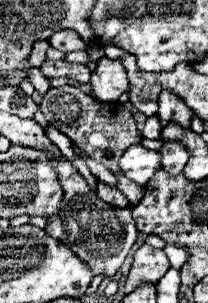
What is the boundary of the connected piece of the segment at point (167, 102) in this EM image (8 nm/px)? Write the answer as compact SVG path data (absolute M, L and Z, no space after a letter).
M164 90L158 98L158 118L162 124L168 124L170 120L178 122L178 124L184 124L190 126L190 118L192 118L192 112L190 108L186 108L186 102L182 98L178 98L178 94L170 92L170 90Z

